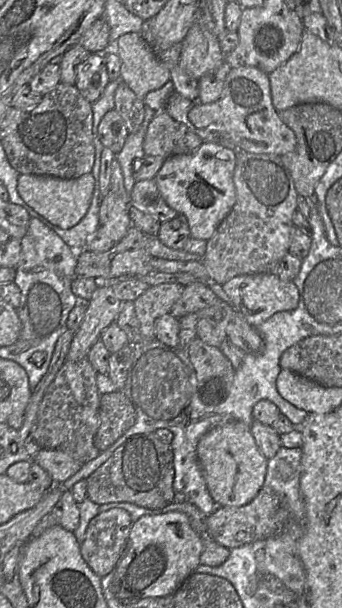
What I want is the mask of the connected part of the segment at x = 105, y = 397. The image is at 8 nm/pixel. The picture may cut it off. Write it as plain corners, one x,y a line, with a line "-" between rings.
121,391
100,395
98,428
94,438
96,448
102,452
109,448
136,422
132,402

